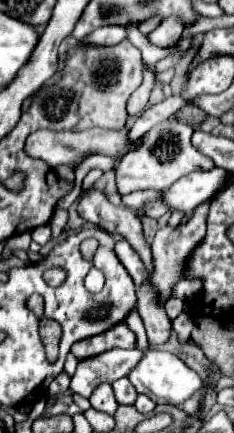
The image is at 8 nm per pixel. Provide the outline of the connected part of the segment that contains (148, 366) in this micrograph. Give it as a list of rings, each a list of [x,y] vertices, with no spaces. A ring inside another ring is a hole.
[[[147,350],[137,366],[127,374],[127,378],[139,394],[147,394],[155,404],[181,404],[203,386],[199,374],[193,372],[179,356],[161,350]]]

